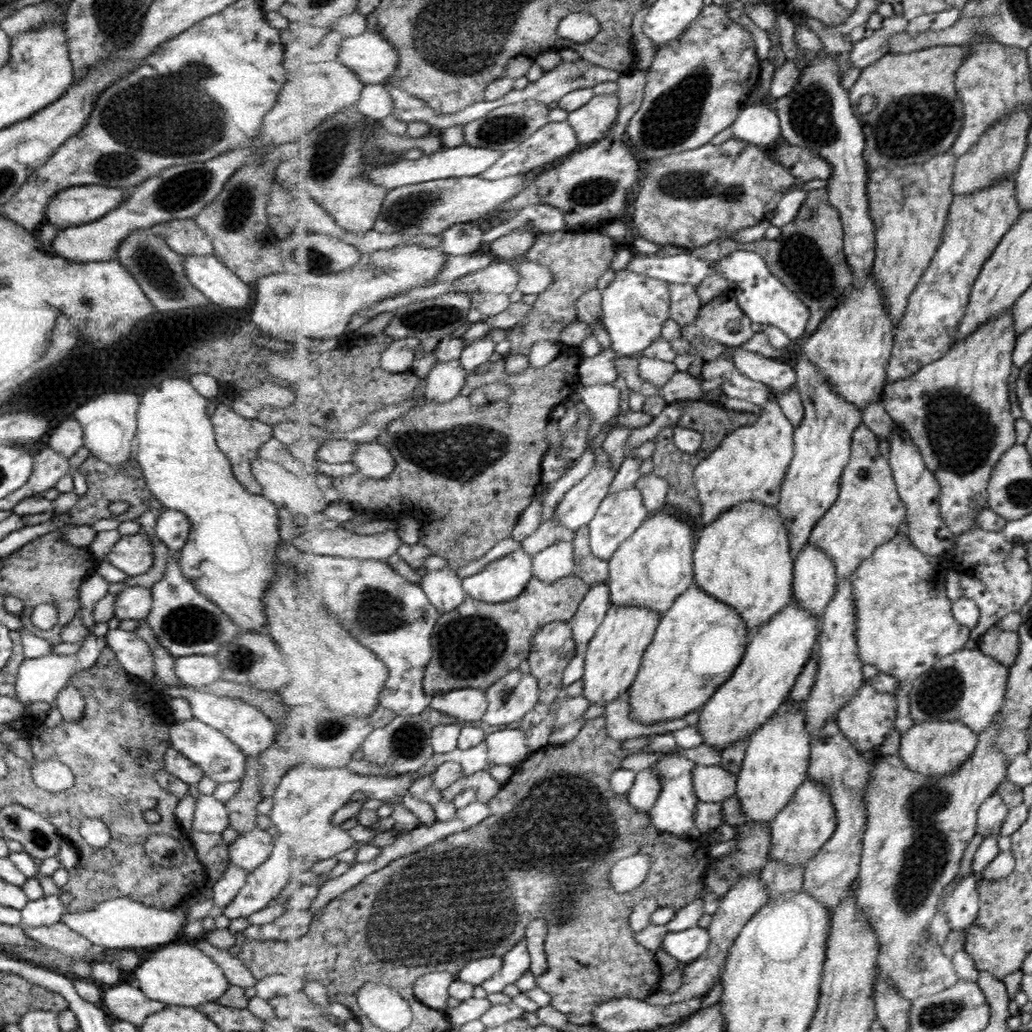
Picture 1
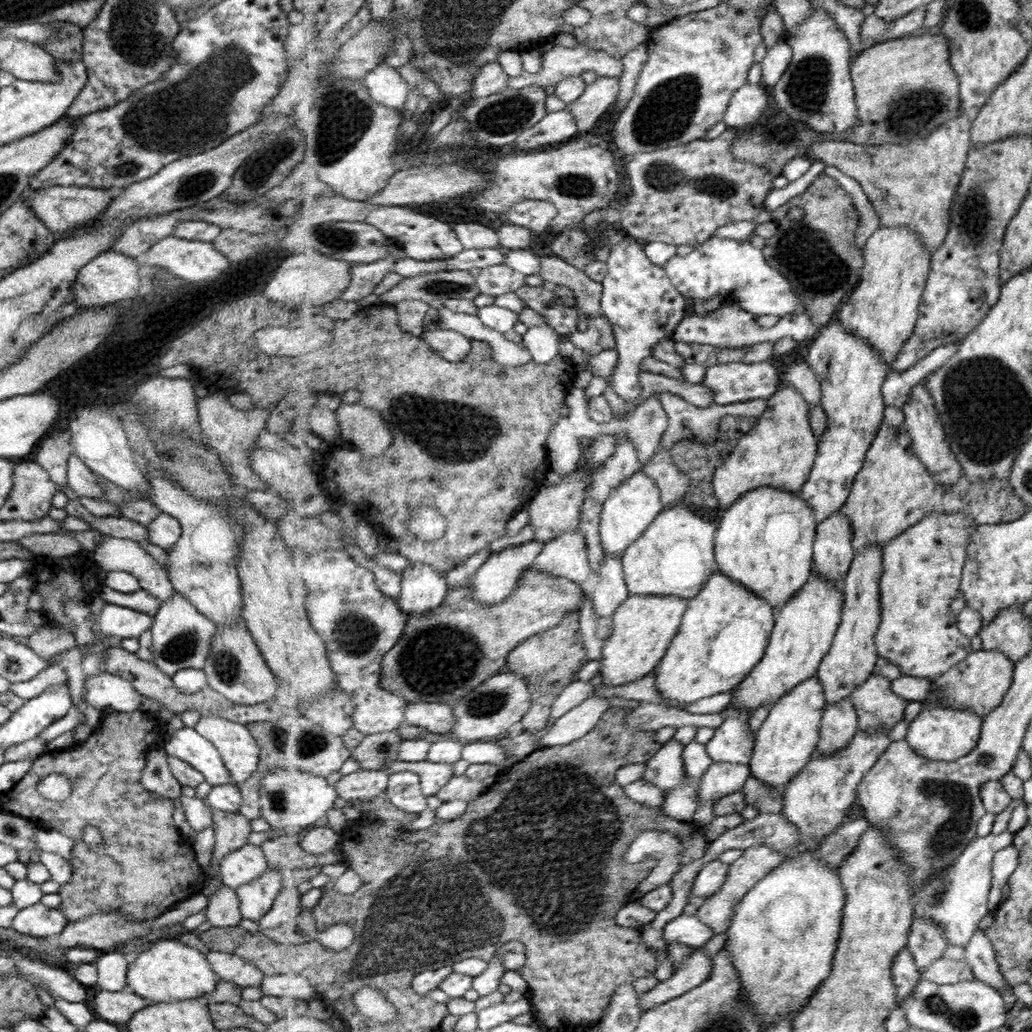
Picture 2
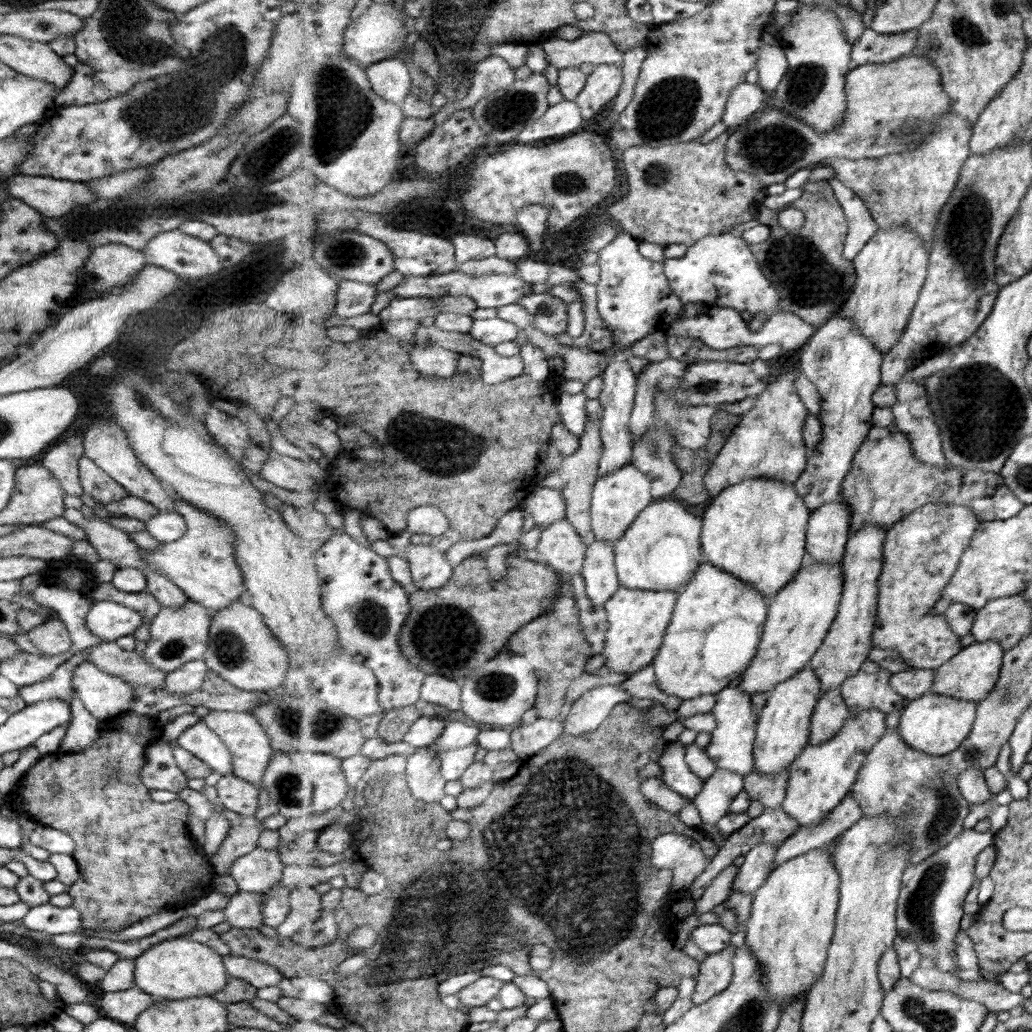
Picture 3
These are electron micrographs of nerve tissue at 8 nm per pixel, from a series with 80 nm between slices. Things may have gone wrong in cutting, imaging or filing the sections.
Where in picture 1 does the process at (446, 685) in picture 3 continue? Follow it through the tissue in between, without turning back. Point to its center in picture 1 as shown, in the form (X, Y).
(468, 705)

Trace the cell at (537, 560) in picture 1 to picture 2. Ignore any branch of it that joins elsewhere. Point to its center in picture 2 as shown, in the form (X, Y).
(568, 556)

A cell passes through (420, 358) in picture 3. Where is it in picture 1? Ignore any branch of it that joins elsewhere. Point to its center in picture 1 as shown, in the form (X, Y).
(445, 383)

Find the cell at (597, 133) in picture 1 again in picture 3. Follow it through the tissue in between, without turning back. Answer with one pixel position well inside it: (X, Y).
(605, 84)

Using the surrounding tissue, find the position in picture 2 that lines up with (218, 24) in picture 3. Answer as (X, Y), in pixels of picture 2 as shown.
(224, 32)

